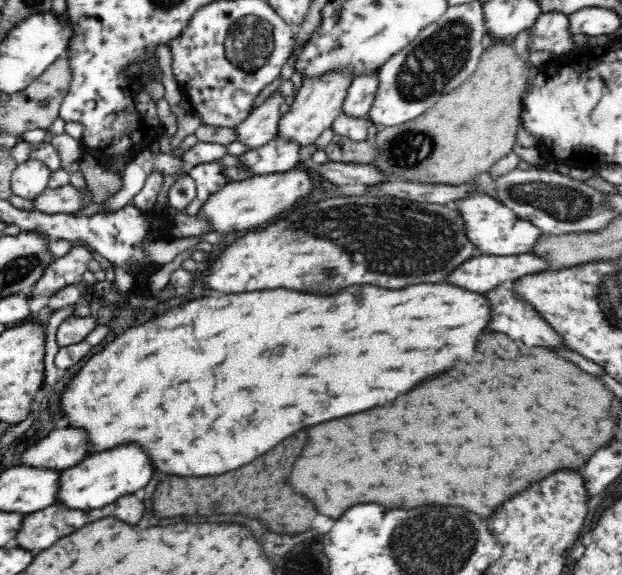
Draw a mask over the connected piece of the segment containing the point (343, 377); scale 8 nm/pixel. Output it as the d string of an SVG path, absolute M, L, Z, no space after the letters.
M419 283L419 285L409 285L405 289L379 289L373 285L351 285L347 289L341 289L335 295L309 295L309 293L295 293L287 289L275 289L267 293L231 293L219 299L215 297L195 299L183 307L167 311L165 315L145 325L131 327L119 339L109 343L101 353L93 355L85 363L85 367L75 375L75 379L67 385L61 405L63 405L65 415L69 417L69 423L89 433L93 451L105 451L109 447L137 441L139 445L143 445L143 449L147 449L147 453L151 455L159 471L167 471L171 475L181 475L181 477L221 475L251 463L255 457L267 453L279 441L283 441L285 437L289 437L301 427L317 425L323 421L331 421L337 417L353 415L353 413L383 405L403 393L409 393L413 387L417 387L425 379L431 379L443 373L455 361L469 359L473 355L473 349L475 349L475 343L481 331L489 325L489 319L491 319L491 305L485 295L467 291L455 285L447 285L447 283L431 283L431 285Z

